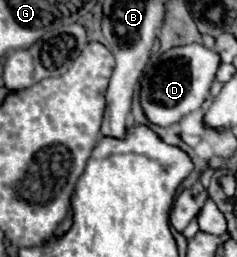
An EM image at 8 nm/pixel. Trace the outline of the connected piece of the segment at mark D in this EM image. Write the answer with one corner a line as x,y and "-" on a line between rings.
202,44
178,46
164,52
160,60
146,70
146,76
142,80
140,102
148,120
158,126
170,126
180,122
186,114
198,110
210,92
218,66
220,66
218,52
208,50

